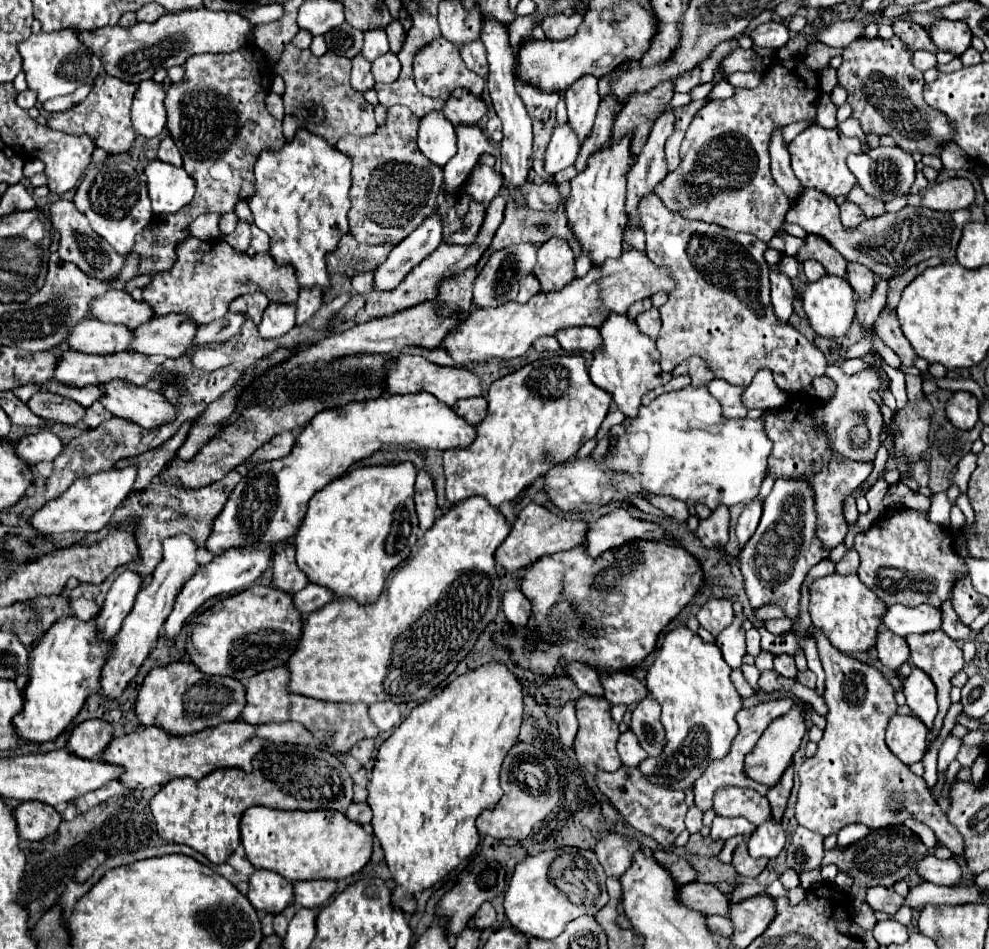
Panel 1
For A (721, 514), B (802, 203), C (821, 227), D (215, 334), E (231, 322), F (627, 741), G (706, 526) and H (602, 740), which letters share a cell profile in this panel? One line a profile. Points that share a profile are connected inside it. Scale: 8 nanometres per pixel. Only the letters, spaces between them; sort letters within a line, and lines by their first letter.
A G
B C
D E
F
H

